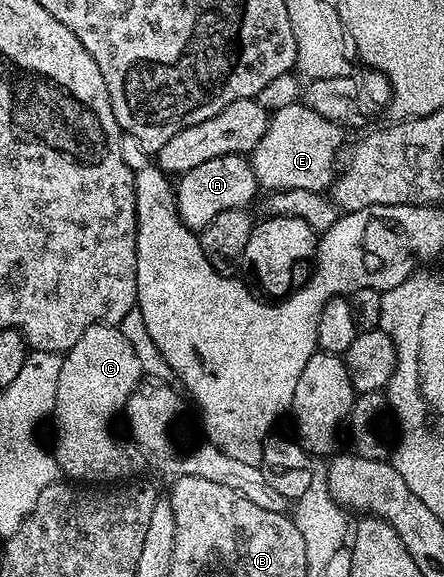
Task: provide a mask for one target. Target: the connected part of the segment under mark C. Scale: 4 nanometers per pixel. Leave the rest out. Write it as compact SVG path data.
M97 323L88 329L84 329L84 333L80 337L80 341L76 341L76 345L72 345L70 351L62 355L62 368L60 369L60 381L56 385L56 401L54 402L54 413L52 416L52 424L54 423L54 443L52 442L52 454L58 463L58 470L67 480L81 481L86 485L98 485L101 479L118 479L114 481L122 481L125 475L134 475L140 466L140 456L137 445L129 438L114 435L114 418L121 416L126 409L126 402L129 397L139 387L140 380L143 378L140 369L140 360L136 357L136 352L132 349L132 345L128 345L128 341L124 337L124 333L117 327L108 323Z

